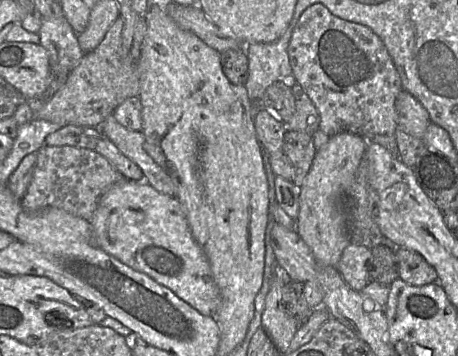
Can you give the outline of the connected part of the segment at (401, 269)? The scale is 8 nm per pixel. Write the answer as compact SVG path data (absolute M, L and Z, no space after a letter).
M405 248L395 251L399 278L412 286L423 286L438 281L435 269L417 252Z

